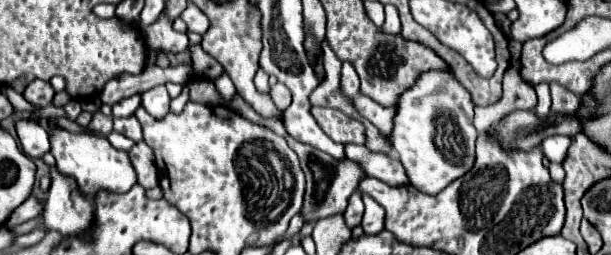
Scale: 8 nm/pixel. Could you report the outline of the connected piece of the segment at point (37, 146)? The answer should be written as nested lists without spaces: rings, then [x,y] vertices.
[[[22,119],[16,123],[16,133],[18,133],[22,149],[28,157],[42,157],[44,153],[50,151],[48,131],[40,123]]]

